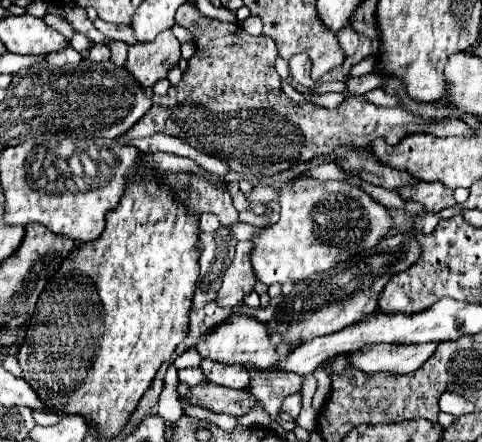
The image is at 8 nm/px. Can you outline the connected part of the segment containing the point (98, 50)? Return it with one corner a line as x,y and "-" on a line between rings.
95,45
91,51
89,51
89,61
99,61
99,63
103,63
103,61
109,61
109,57
111,57
111,53
109,53
109,49
105,47
105,45

